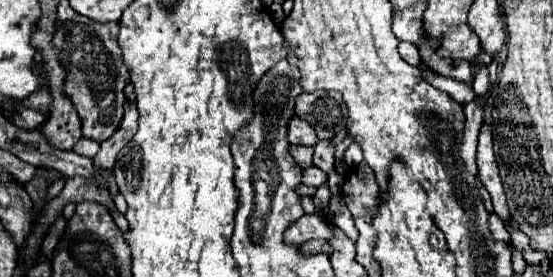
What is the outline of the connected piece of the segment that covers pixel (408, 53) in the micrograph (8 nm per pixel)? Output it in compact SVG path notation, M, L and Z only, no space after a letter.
M400 42L398 50L400 50L400 56L402 56L408 64L412 64L412 66L418 66L418 64L420 64L420 54L418 54L418 48L416 48L414 44Z

